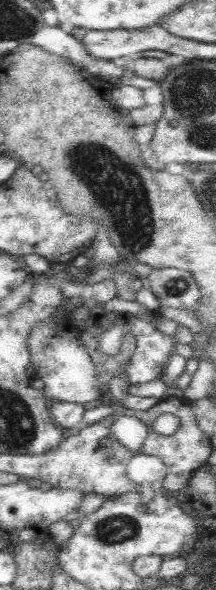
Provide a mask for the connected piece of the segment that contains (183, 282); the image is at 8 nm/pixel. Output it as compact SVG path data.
M175 267L154 269L147 277L146 286L159 298L160 306L187 308L192 311L199 299L199 288L191 274Z

